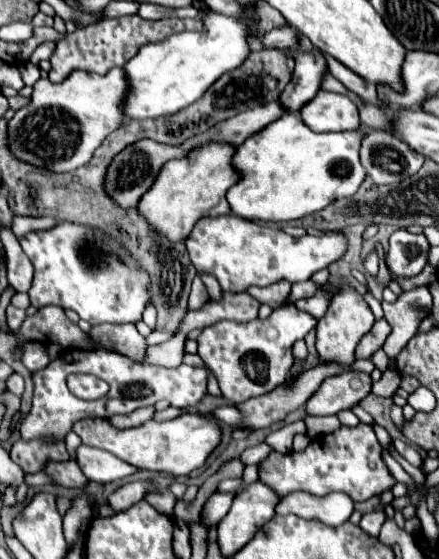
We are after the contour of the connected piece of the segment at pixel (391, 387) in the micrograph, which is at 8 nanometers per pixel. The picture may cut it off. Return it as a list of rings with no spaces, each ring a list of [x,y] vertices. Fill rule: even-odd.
[[[387,369],[380,380],[372,383],[371,392],[379,397],[392,397],[400,387],[401,375]]]

